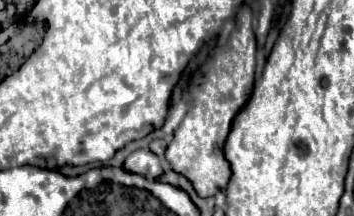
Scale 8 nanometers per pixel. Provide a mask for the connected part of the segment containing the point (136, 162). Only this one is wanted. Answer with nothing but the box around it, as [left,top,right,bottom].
[125,149,163,179]

